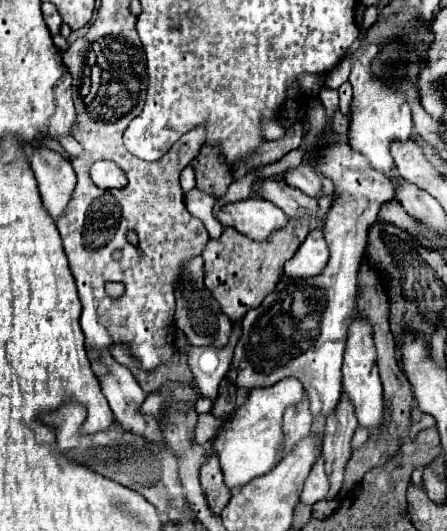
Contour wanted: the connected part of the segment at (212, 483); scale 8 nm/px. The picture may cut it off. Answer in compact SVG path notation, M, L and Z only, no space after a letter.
M212 452L206 456L206 462L200 468L200 484L202 484L202 490L206 494L206 500L212 512L220 514L232 494L222 480L222 468L220 468L218 456Z

